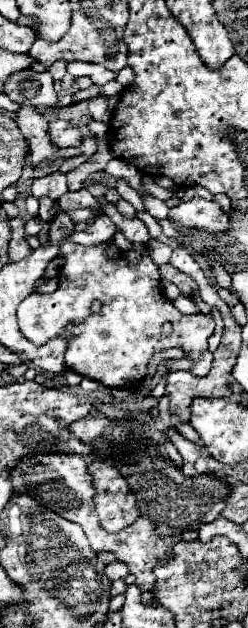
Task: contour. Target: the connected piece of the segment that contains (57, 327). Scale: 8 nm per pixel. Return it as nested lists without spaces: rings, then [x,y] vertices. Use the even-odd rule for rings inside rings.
[[[57,213],[55,219],[49,225],[49,243],[55,243],[59,247],[59,259],[61,259],[61,267],[59,267],[59,287],[55,293],[49,295],[39,295],[39,293],[31,293],[27,299],[21,301],[19,309],[17,309],[17,319],[19,319],[19,329],[21,333],[35,345],[43,345],[49,339],[53,339],[57,333],[61,333],[61,329],[67,323],[79,323],[79,331],[77,331],[77,339],[75,339],[75,353],[65,353],[65,365],[73,371],[77,371],[83,377],[95,379],[103,385],[109,387],[135,387],[145,375],[147,375],[147,361],[151,357],[153,351],[161,351],[161,349],[169,349],[169,347],[181,347],[189,353],[189,359],[195,361],[193,365],[193,373],[203,377],[209,373],[211,369],[211,361],[213,355],[207,349],[207,339],[215,329],[215,321],[211,315],[203,315],[203,313],[195,313],[195,315],[183,315],[179,313],[173,303],[163,295],[161,287],[161,275],[159,275],[159,265],[153,263],[149,249],[143,243],[133,243],[133,247],[129,251],[117,251],[115,257],[109,257],[107,253],[111,251],[111,247],[115,247],[111,241],[101,243],[101,245],[93,245],[93,247],[85,247],[85,245],[77,245],[69,239],[69,235],[75,231],[75,223],[71,221],[71,217],[67,213]],[[93,301],[101,301],[103,303],[103,311],[101,313],[91,313],[89,307]],[[163,323],[173,323],[173,333],[171,335],[163,335],[161,333],[161,325]]]

